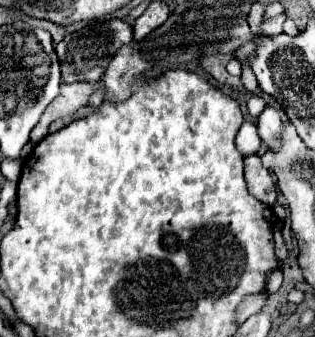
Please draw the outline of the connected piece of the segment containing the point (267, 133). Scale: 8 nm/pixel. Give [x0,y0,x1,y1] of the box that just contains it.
[259,106,283,150]

